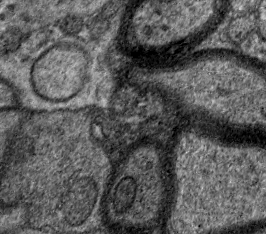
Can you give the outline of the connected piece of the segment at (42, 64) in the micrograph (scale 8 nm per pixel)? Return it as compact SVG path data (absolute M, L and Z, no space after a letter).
M58 45L36 61L32 83L41 96L50 100L66 100L81 89L86 68L87 56L81 49Z

